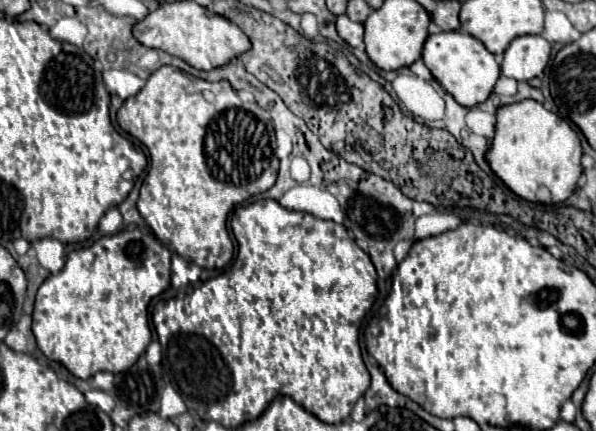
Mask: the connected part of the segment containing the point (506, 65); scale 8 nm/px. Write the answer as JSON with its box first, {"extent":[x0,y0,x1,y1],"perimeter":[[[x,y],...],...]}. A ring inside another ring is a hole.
{"extent":[501,35,551,81],"perimeter":[[[523,35],[511,41],[503,55],[501,73],[517,81],[531,81],[549,61],[551,45],[541,35]]]}

